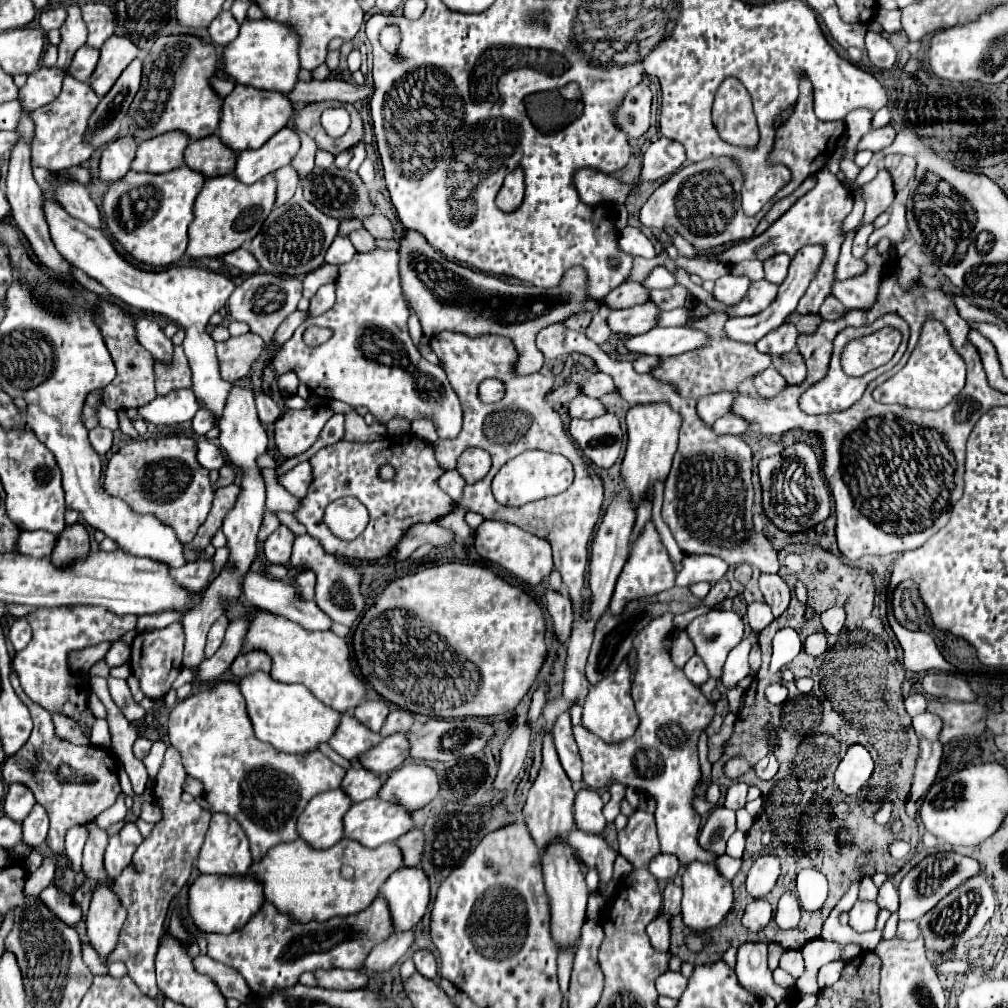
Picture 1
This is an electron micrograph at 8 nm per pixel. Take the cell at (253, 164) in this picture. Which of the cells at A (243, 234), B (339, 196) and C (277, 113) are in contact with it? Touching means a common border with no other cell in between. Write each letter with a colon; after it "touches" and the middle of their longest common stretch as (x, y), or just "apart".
A: touches (249, 184)
B: apart
C: touches (265, 141)

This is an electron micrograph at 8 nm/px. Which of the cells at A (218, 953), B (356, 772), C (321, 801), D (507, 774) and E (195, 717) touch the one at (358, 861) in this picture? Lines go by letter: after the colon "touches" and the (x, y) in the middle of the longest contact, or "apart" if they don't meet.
A: touches (313, 919)
B: apart
C: touches (317, 847)
D: apart
E: touches (274, 846)

